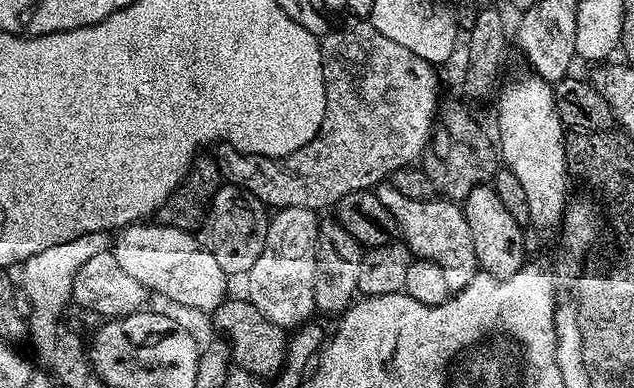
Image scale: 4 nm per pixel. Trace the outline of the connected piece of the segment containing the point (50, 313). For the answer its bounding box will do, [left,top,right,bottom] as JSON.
[20,233,107,367]

